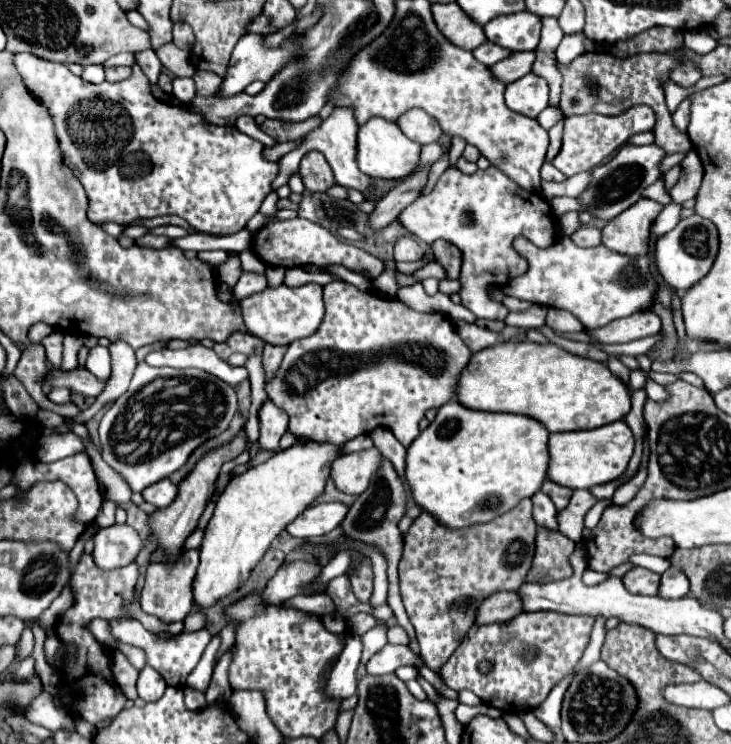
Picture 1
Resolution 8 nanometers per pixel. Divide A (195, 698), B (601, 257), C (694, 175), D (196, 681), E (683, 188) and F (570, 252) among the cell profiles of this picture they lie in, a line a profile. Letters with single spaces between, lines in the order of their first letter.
A
B F
C E
D

